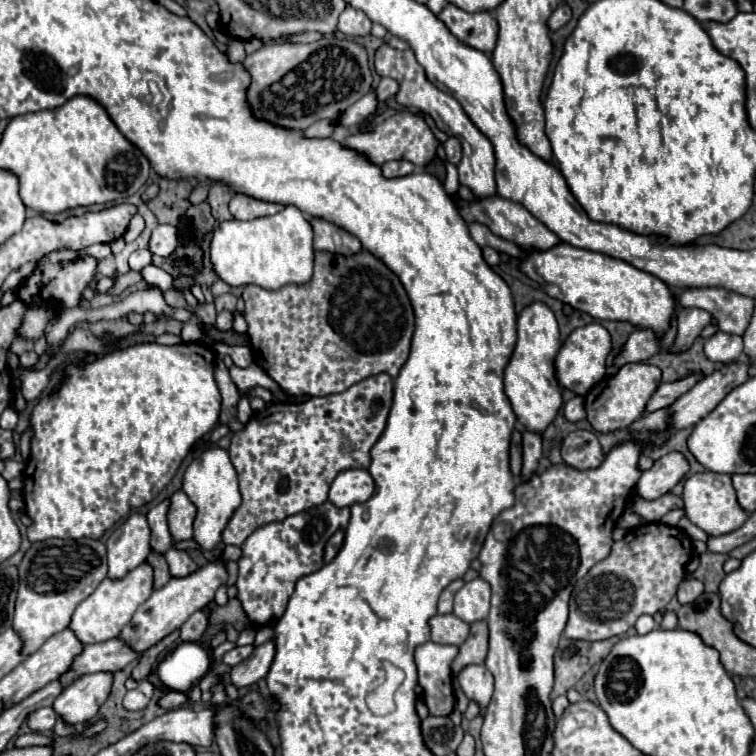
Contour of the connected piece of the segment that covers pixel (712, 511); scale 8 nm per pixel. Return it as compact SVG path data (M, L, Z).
M712 471L694 473L692 477L686 479L682 497L684 497L684 505L686 505L686 509L684 509L686 517L694 525L698 525L702 531L706 531L708 535L730 533L734 529L738 529L748 517L748 513L736 501L736 491L732 487L730 475L720 475L720 473L712 473Z

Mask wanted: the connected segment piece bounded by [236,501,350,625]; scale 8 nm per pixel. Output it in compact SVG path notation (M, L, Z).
M324 501L320 507L290 515L282 521L268 523L258 527L246 543L242 543L242 557L238 559L240 575L236 581L238 601L246 611L248 619L258 625L268 625L278 621L288 605L288 599L294 593L294 585L304 575L318 571L322 563L322 553L326 541L340 529L346 529L350 521L348 507L336 507L330 501Z

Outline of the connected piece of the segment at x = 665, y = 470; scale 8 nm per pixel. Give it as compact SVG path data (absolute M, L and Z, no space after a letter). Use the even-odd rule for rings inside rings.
M668 453L654 463L652 469L644 471L636 485L636 495L646 501L654 501L666 495L688 471L688 463L680 453Z

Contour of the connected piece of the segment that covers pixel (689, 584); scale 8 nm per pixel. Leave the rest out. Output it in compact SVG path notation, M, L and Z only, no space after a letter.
M690 577L690 579L684 579L684 581L680 583L676 597L678 597L678 601L680 601L682 605L686 605L686 603L692 603L692 601L694 601L696 597L700 597L702 593L704 593L704 583L698 581L698 579L694 579L694 577Z

